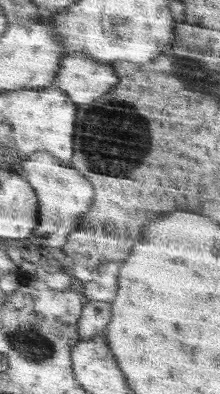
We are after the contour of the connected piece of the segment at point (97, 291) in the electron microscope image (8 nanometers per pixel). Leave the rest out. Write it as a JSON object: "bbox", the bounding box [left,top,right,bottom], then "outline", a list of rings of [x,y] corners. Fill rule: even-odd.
{"bbox":[86,260,122,302],"outline":[[[116,260],[99,267],[98,271],[94,271],[94,279],[86,285],[86,295],[92,301],[110,301],[114,302],[118,296],[118,287],[120,273],[122,271],[122,263]]]}

